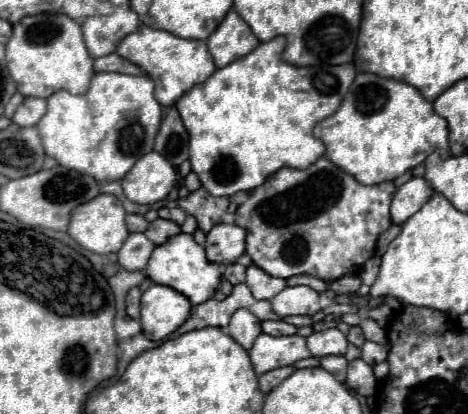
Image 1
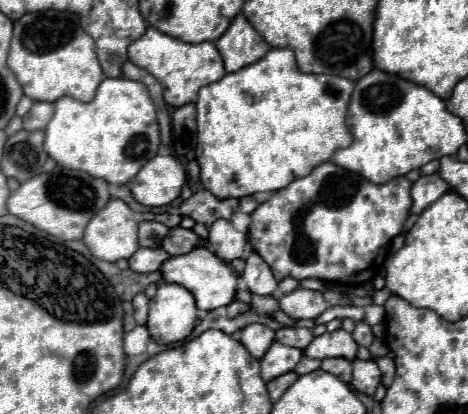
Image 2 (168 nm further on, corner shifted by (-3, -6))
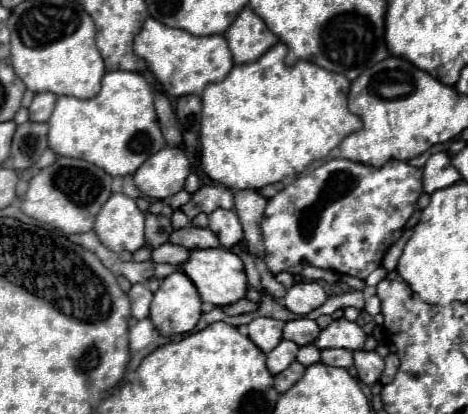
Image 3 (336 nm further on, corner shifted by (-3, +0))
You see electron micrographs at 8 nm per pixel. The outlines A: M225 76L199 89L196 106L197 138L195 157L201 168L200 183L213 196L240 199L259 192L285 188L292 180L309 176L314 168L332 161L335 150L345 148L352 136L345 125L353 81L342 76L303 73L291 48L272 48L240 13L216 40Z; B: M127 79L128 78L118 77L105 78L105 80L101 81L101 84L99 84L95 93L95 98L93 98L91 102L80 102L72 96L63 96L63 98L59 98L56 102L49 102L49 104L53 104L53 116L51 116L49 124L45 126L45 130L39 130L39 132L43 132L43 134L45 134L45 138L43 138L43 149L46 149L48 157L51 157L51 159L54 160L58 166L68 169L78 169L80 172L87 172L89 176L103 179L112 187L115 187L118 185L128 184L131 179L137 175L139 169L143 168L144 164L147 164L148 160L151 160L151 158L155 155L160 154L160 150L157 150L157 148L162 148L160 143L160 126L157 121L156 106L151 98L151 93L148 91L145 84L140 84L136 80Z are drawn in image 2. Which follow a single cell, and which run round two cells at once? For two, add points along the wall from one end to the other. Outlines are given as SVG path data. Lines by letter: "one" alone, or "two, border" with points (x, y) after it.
A: two, border (270, 47), (259, 59), (244, 65), (237, 71), (226, 73)
B: one

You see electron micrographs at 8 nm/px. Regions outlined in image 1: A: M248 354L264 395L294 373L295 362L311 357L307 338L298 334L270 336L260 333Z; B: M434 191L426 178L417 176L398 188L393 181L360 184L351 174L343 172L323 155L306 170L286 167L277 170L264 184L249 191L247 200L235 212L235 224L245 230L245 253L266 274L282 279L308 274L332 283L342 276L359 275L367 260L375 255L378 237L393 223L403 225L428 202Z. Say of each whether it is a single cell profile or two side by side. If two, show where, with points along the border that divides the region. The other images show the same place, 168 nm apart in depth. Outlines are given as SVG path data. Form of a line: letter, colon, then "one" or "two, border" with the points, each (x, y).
A: two, border (293, 365), (282, 365), (270, 369), (259, 377)
B: two, border (397, 188), (389, 206), (389, 215), (393, 222)

